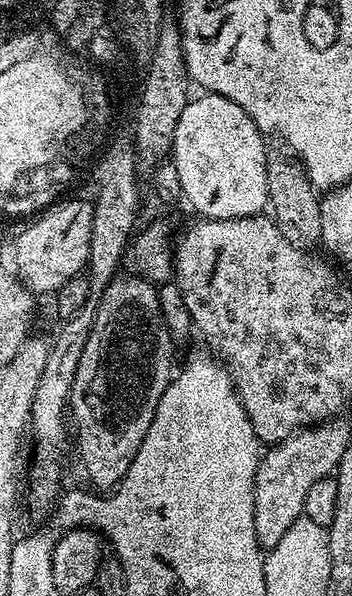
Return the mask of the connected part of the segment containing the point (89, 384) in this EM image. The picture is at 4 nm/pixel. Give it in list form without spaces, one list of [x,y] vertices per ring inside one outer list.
[[[121,274],[121,275],[118,275],[116,278],[114,278],[112,282],[109,283],[109,285],[107,286],[107,290],[105,291],[105,293],[103,294],[103,298],[99,302],[99,310],[95,314],[95,322],[91,326],[91,334],[87,338],[87,346],[83,346],[83,358],[79,358],[79,366],[75,370],[75,382],[71,386],[71,394],[69,395],[68,401],[67,401],[67,408],[68,408],[68,411],[71,413],[72,427],[73,427],[73,424],[75,427],[77,427],[77,456],[79,459],[81,459],[81,468],[83,471],[85,471],[86,478],[89,479],[90,482],[93,483],[95,487],[106,488],[106,490],[112,490],[116,488],[118,484],[120,484],[121,480],[127,474],[127,470],[131,466],[131,462],[135,458],[135,454],[139,450],[139,446],[143,442],[143,438],[147,434],[147,430],[151,426],[151,422],[155,418],[155,410],[159,406],[159,398],[163,398],[163,394],[167,390],[169,381],[171,377],[174,375],[175,364],[173,368],[173,347],[175,347],[175,344],[169,335],[169,327],[166,326],[165,319],[161,317],[161,297],[159,295],[158,289],[154,287],[154,285],[150,284],[149,281],[144,280],[144,278],[141,276],[135,276],[132,274]]]

